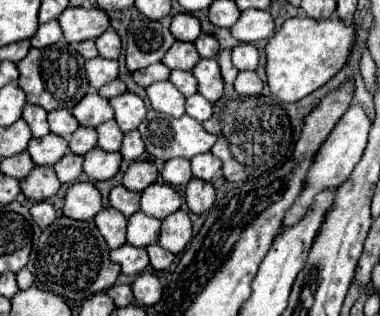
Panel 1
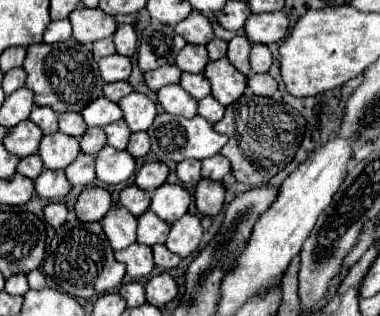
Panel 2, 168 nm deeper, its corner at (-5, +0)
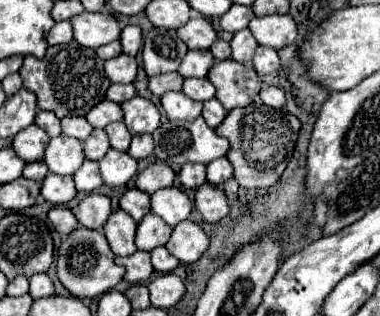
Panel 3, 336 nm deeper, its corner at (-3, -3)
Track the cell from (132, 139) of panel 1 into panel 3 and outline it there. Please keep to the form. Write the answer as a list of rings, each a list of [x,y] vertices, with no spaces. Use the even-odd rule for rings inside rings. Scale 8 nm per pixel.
[[[134,135],[128,155],[134,159],[144,159],[154,151],[154,143],[152,143],[152,135]]]

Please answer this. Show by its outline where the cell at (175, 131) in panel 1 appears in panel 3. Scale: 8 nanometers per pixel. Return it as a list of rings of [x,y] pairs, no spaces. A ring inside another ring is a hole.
[[[202,117],[190,123],[188,121],[166,121],[152,133],[152,137],[154,137],[154,155],[166,165],[184,165],[188,161],[208,165],[210,161],[224,157],[228,153],[228,139],[218,137],[216,131],[210,129]]]

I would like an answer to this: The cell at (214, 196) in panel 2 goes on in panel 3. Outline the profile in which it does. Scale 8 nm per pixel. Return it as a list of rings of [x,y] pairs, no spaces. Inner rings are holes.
[[[204,183],[196,189],[196,209],[202,213],[202,219],[206,223],[216,223],[230,211],[228,199],[222,187],[216,187],[210,183]]]

